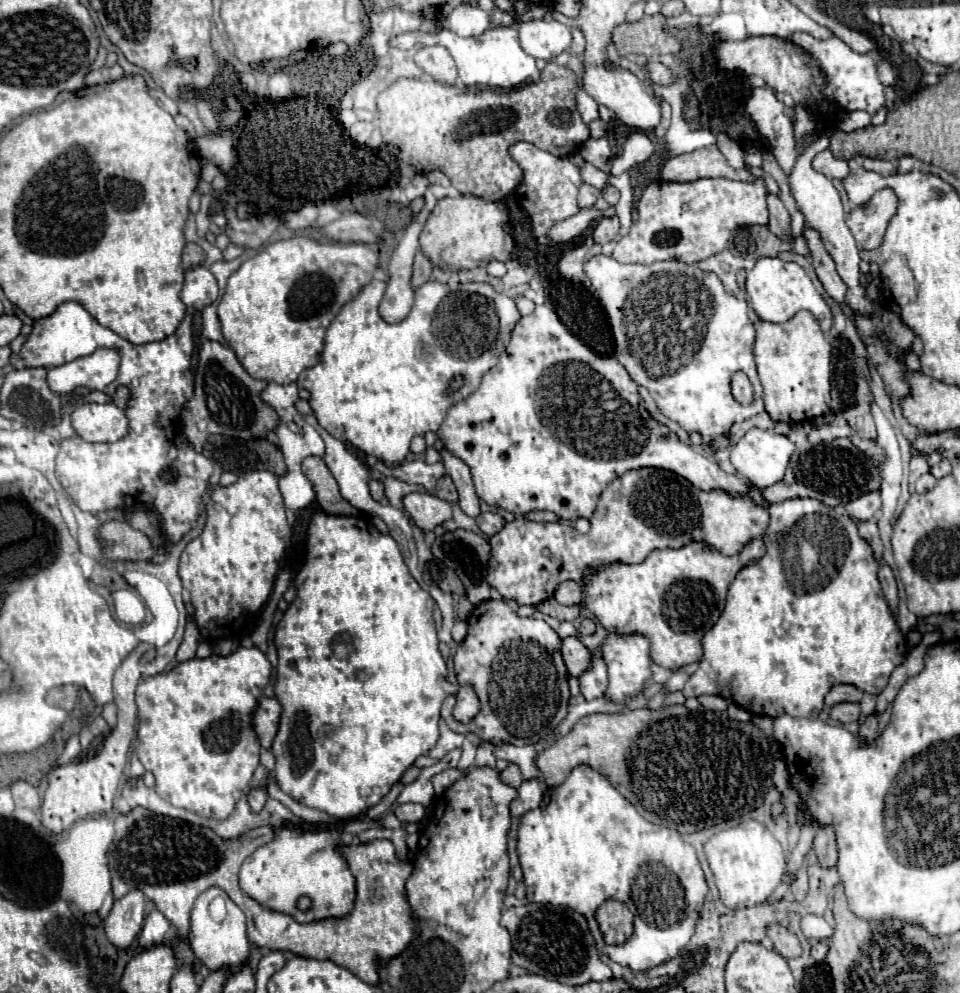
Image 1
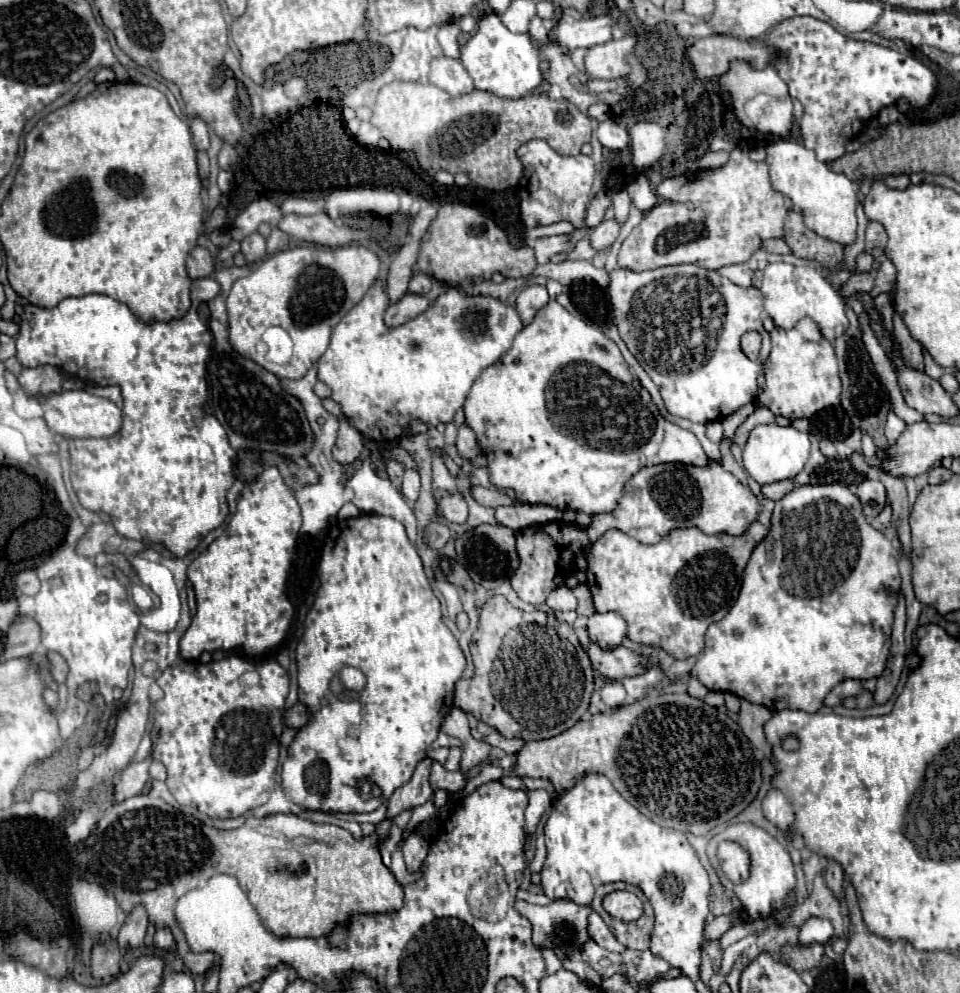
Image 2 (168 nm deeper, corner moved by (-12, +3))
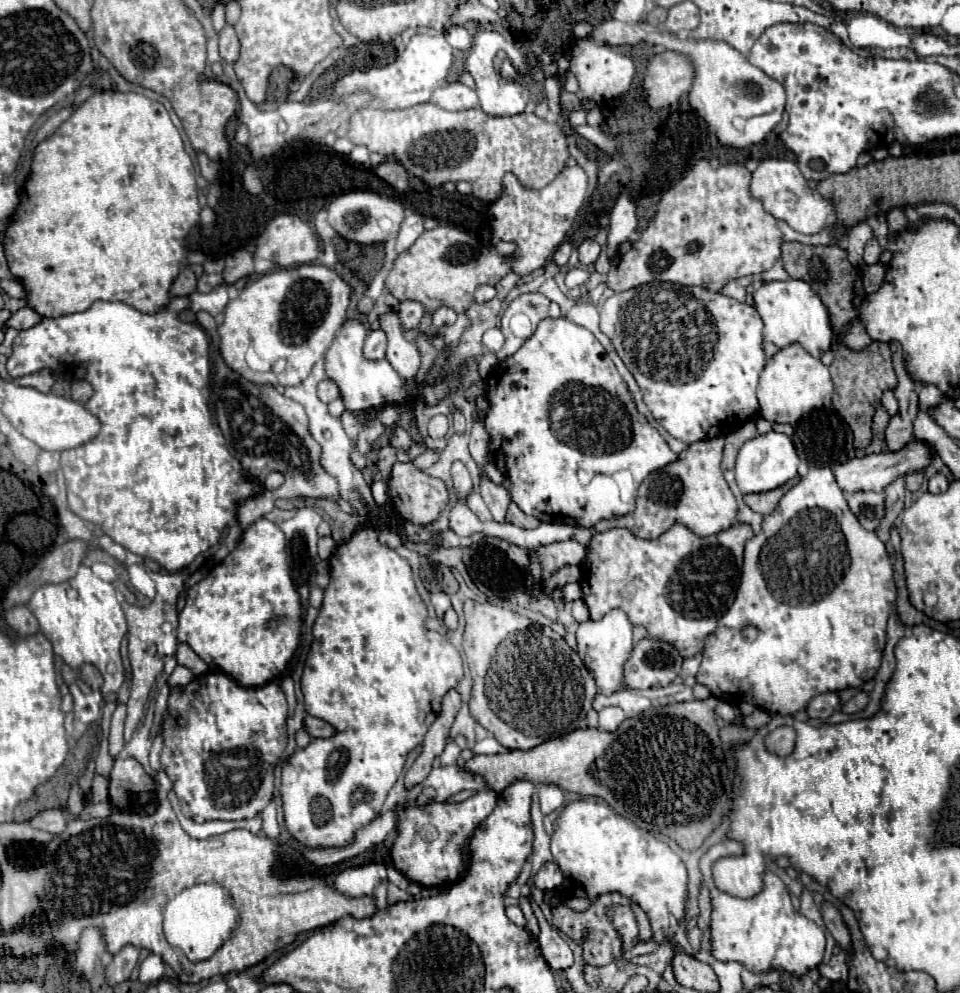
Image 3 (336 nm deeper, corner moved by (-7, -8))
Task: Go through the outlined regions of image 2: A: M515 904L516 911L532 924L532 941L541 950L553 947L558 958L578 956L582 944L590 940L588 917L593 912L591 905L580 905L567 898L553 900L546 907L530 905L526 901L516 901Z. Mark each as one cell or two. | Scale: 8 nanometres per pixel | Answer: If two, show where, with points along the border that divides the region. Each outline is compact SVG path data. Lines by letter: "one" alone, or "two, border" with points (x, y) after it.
A: one

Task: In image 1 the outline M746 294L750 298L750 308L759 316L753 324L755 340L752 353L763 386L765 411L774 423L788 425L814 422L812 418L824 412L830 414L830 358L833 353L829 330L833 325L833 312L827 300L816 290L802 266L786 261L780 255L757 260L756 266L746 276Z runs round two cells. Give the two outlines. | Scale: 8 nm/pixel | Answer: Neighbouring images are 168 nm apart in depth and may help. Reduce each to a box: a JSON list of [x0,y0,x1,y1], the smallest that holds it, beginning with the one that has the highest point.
[[746,255,833,336],[752,310,832,425]]

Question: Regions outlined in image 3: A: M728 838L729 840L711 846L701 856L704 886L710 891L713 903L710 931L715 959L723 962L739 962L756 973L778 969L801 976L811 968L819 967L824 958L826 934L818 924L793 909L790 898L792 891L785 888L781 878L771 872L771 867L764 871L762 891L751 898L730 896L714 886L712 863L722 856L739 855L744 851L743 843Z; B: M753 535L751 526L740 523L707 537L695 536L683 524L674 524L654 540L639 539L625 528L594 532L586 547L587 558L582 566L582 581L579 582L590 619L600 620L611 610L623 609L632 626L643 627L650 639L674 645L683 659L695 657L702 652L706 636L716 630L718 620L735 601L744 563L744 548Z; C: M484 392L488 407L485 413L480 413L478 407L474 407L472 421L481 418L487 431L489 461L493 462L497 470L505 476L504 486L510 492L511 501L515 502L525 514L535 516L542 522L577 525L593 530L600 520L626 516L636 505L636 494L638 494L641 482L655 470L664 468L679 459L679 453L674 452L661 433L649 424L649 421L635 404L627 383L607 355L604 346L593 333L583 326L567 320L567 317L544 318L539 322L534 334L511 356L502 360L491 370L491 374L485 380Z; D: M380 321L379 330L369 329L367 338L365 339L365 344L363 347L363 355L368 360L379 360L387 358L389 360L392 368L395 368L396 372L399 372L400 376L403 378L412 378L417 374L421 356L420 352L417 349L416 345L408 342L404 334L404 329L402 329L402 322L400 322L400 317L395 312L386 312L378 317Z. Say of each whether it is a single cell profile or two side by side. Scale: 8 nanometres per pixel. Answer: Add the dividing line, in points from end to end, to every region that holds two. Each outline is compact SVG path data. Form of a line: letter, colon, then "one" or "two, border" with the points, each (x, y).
A: one
B: one
C: one
D: two, border (380, 327), (386, 334), (386, 356)

